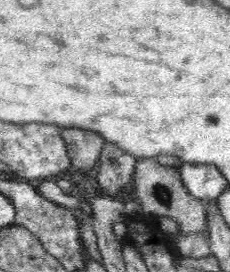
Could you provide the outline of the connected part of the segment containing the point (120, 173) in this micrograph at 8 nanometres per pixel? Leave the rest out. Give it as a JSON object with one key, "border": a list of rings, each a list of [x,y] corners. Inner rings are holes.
{"border":[[[105,143],[101,152],[100,165],[96,165],[97,182],[100,190],[115,196],[132,178],[138,159],[118,149],[114,143]]]}

